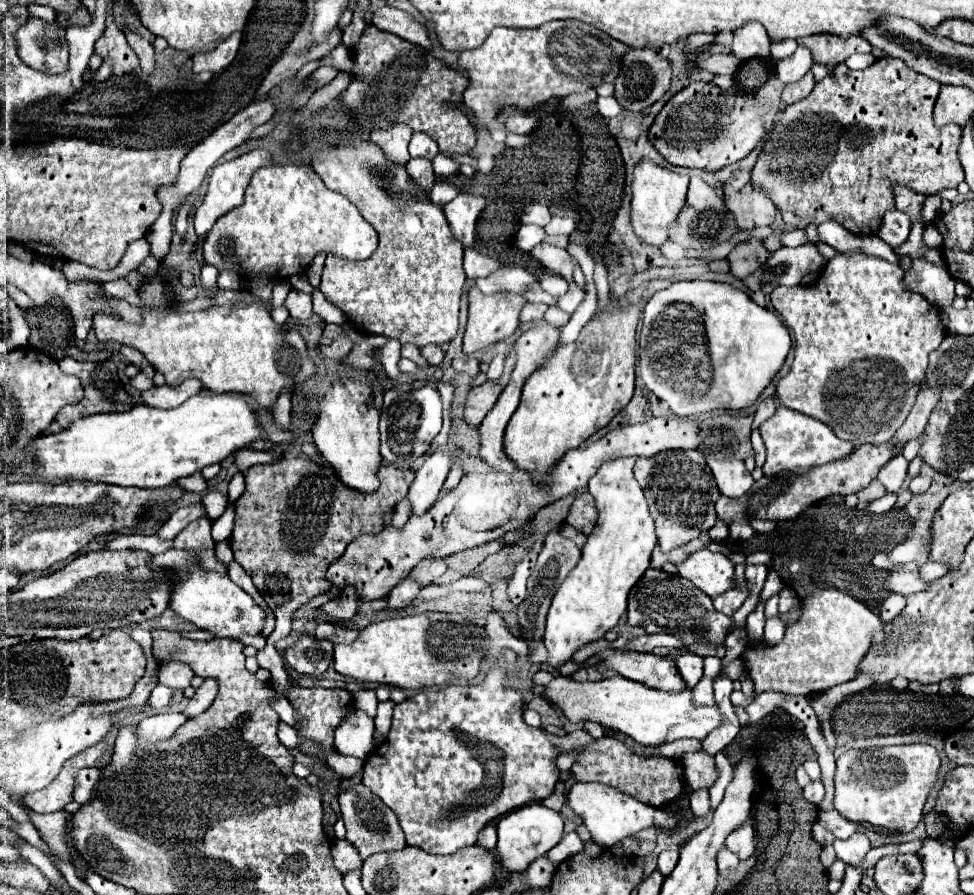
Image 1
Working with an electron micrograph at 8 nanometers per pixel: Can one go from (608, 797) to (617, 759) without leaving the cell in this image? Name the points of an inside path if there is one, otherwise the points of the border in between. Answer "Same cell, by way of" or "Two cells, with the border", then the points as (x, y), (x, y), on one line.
Two cells, with the border (578, 781), (606, 784), (607, 786), (619, 789), (619, 792), (634, 796), (643, 804), (648, 804), (655, 808), (665, 808)

